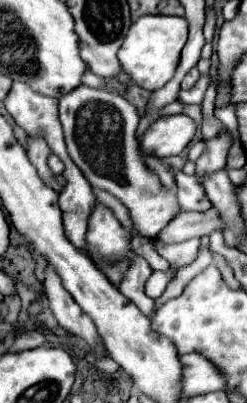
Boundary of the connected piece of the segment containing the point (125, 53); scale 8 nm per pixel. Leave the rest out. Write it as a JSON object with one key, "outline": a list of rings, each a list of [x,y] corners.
{"outline":[[[141,16],[135,24],[131,24],[123,46],[119,48],[121,72],[129,76],[129,80],[149,92],[163,88],[181,56],[181,48],[187,42],[187,20],[179,16]]]}

